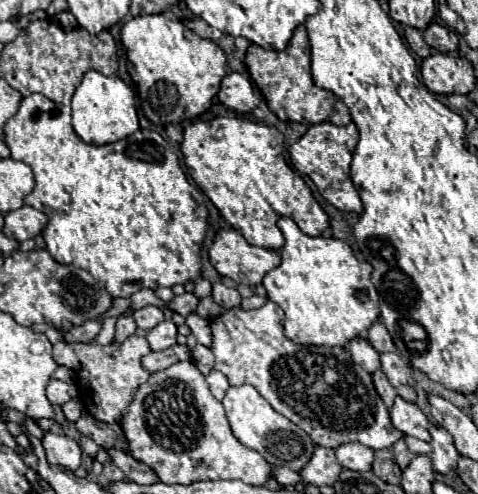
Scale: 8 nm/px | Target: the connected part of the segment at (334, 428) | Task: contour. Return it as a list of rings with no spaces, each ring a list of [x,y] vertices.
[[[267,300],[265,306],[257,310],[239,310],[231,308],[225,314],[217,316],[211,322],[213,330],[213,354],[215,354],[215,370],[223,372],[231,386],[251,384],[269,404],[305,430],[317,446],[325,448],[339,448],[345,442],[361,442],[373,450],[391,448],[397,440],[405,434],[395,430],[389,418],[389,410],[385,408],[383,400],[379,398],[371,376],[351,360],[349,350],[345,348],[327,348],[327,346],[303,346],[295,344],[283,334],[283,310]]]

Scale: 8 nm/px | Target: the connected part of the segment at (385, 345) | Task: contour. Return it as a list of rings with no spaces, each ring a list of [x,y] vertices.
[[[375,322],[369,332],[367,332],[367,340],[373,344],[373,348],[377,352],[395,352],[395,344],[387,332],[387,328],[381,322]]]

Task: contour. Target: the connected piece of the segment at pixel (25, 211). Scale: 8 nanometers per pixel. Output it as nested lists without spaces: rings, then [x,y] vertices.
[[[21,206],[19,210],[5,214],[5,236],[13,240],[29,240],[43,232],[45,224],[49,222],[49,216],[41,210],[35,210],[31,206]]]

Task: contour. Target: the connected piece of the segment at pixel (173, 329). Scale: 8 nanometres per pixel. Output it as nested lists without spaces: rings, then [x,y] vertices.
[[[165,320],[147,332],[151,350],[165,350],[175,344],[175,338],[177,338],[177,326],[171,320]]]

